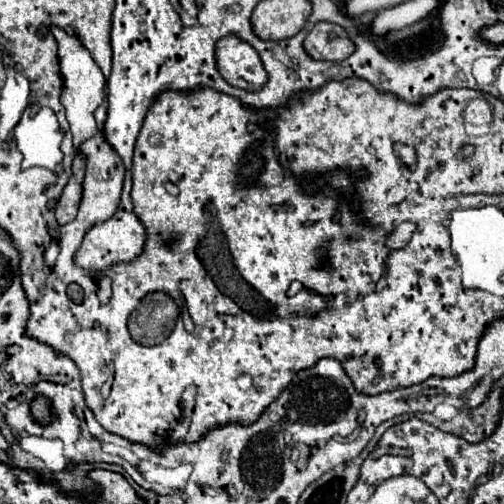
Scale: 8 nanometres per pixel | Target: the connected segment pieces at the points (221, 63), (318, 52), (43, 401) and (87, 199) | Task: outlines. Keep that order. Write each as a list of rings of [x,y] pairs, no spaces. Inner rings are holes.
[[[234,35],[224,37],[216,45],[216,65],[220,75],[238,89],[258,91],[266,85],[266,69],[258,53]]]
[[[316,23],[304,41],[306,53],[316,61],[344,61],[352,55],[354,45],[348,39],[346,31],[334,23]]]
[[[36,397],[32,401],[32,415],[40,423],[50,423],[50,419],[54,419],[50,409],[50,401],[45,397]]]
[[[98,129],[98,133],[92,139],[84,141],[78,151],[84,151],[86,155],[86,179],[82,183],[86,185],[86,189],[82,191],[78,217],[70,225],[70,249],[74,249],[74,253],[80,249],[82,237],[88,233],[90,225],[98,225],[106,221],[106,217],[112,217],[116,213],[120,193],[122,193],[122,183],[124,183],[122,159],[118,157],[118,153],[114,153],[114,149],[110,149],[110,143],[106,141],[102,129]]]

